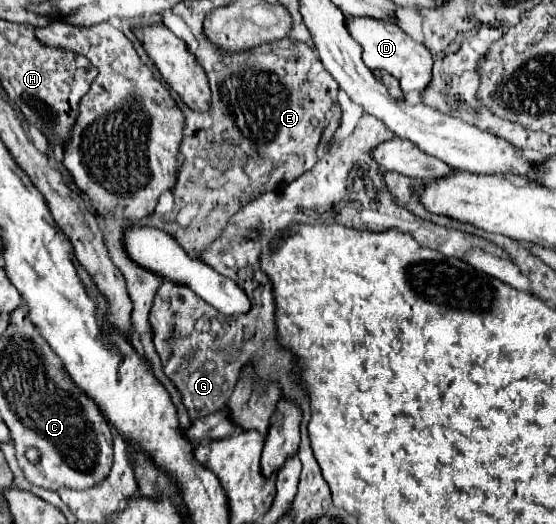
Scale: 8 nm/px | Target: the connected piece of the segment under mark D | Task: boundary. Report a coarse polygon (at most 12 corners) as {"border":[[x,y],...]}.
{"border":[[346,19],[368,69],[384,69],[402,91],[430,83],[432,55],[398,25]]}

